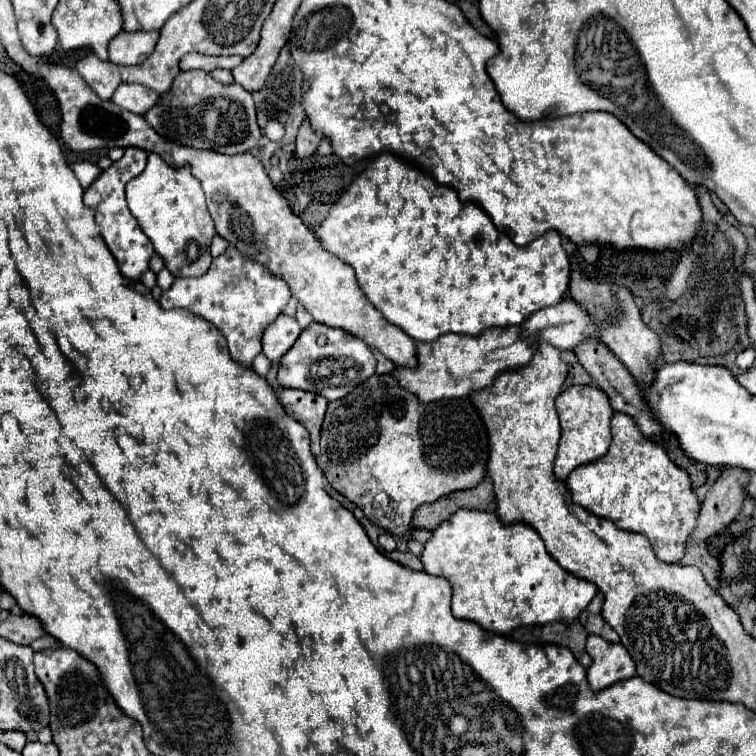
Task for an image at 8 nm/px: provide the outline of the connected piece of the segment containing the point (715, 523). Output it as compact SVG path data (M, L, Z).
M725 468L719 480L709 488L697 524L691 532L691 542L707 540L727 528L729 522L739 514L745 500L745 482L747 472L743 468Z

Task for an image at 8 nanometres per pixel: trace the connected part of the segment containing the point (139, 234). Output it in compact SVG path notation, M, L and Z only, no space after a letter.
M133 146L125 148L123 158L113 162L107 170L103 170L97 176L97 180L85 190L85 196L83 196L83 202L89 208L95 208L95 222L101 230L101 236L103 236L107 248L111 250L111 254L115 256L121 274L129 280L139 280L149 270L149 260L155 252L151 240L139 228L137 220L133 218L133 214L129 212L127 202L125 202L125 184L129 180L133 180L135 176L139 176L145 170L145 164L147 164L147 152L145 150L137 150Z

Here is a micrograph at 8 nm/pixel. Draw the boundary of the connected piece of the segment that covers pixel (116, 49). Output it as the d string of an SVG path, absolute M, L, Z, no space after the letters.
M119 32L109 42L109 62L133 66L141 64L151 52L159 38L159 32Z

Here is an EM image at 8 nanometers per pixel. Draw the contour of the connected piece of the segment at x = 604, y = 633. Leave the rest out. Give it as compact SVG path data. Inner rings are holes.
M597 592L595 598L593 598L593 602L587 606L587 610L581 612L579 622L583 624L583 628L585 628L589 634L597 634L597 636L605 638L607 642L619 642L617 632L603 620L603 616L601 616L601 606L603 606L603 594Z

